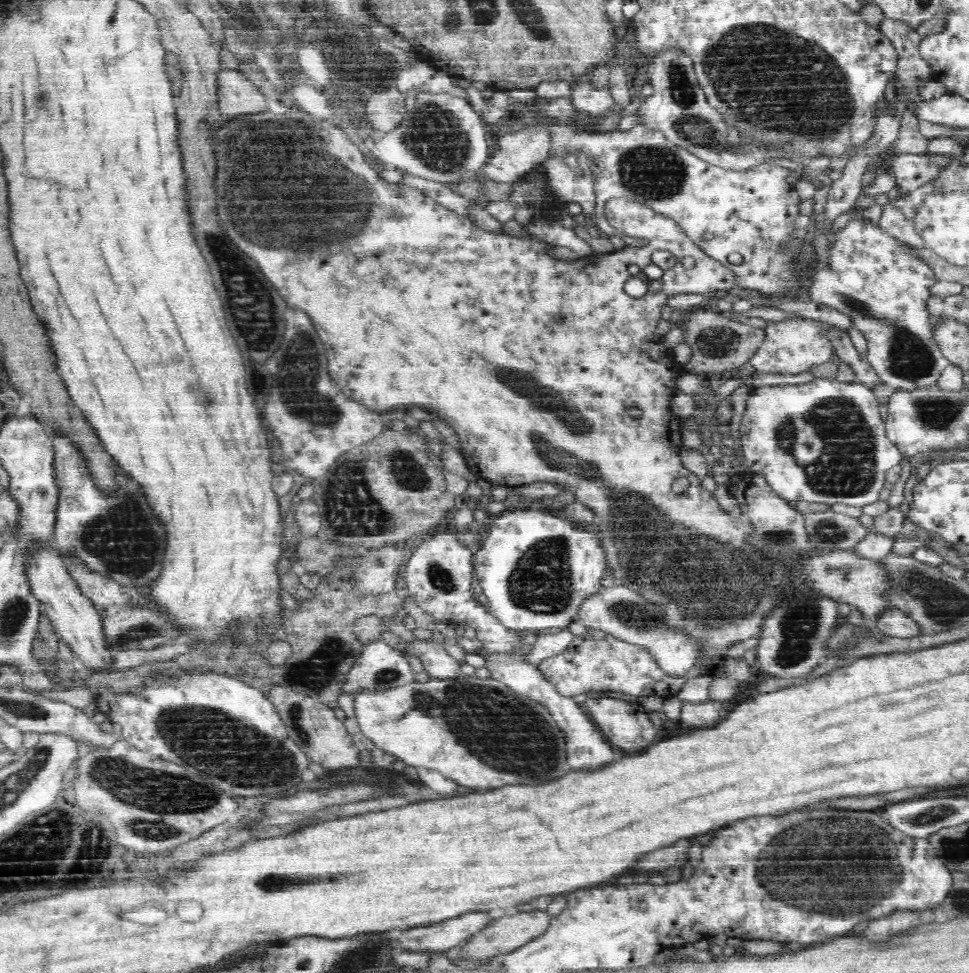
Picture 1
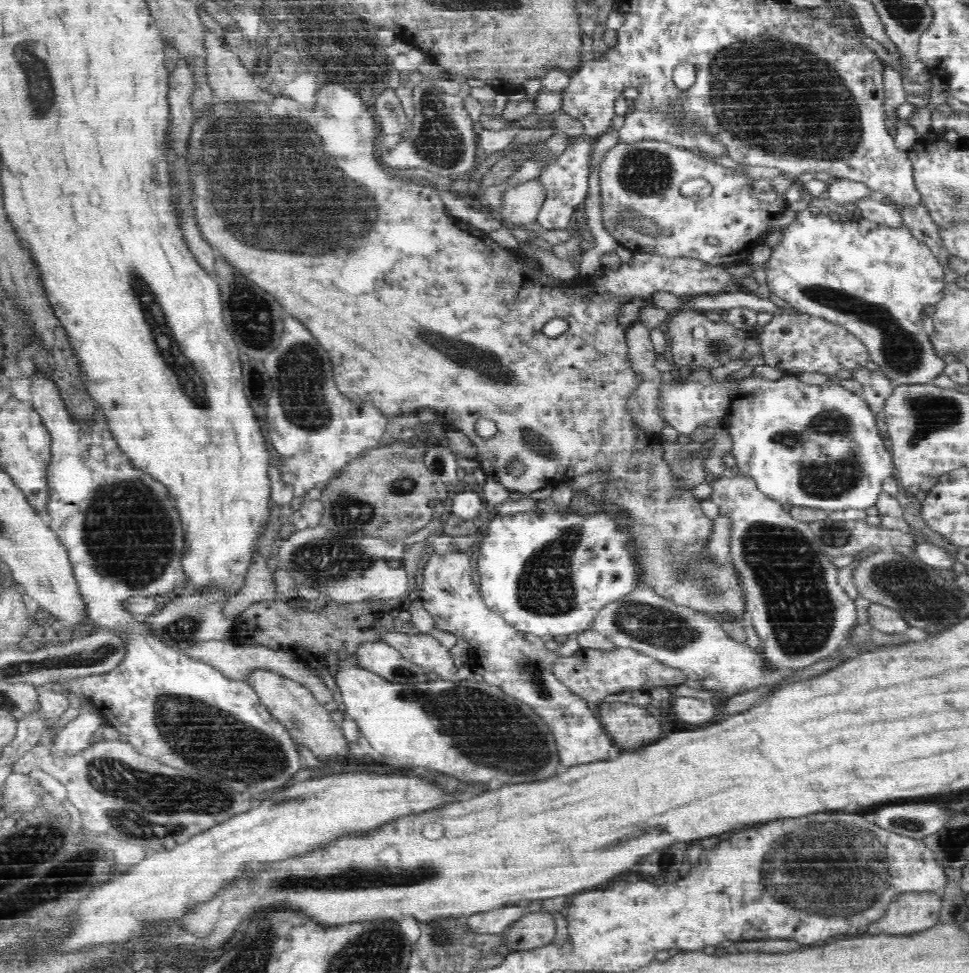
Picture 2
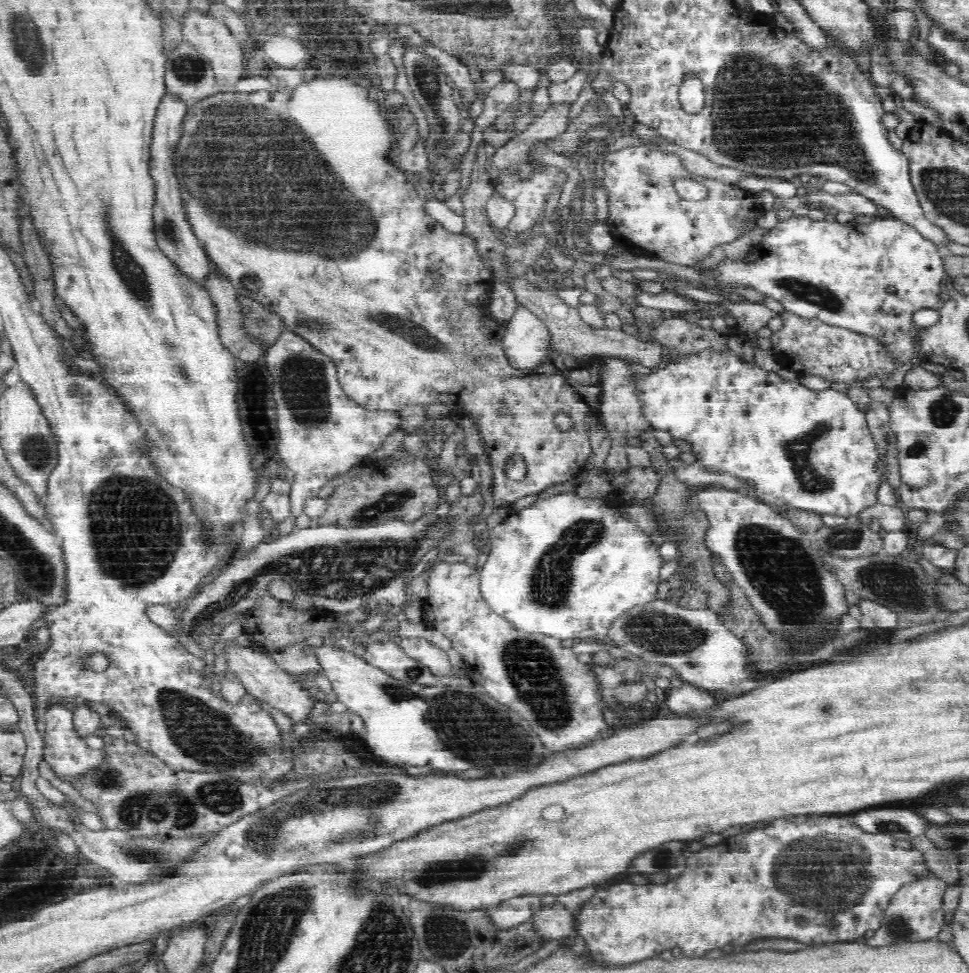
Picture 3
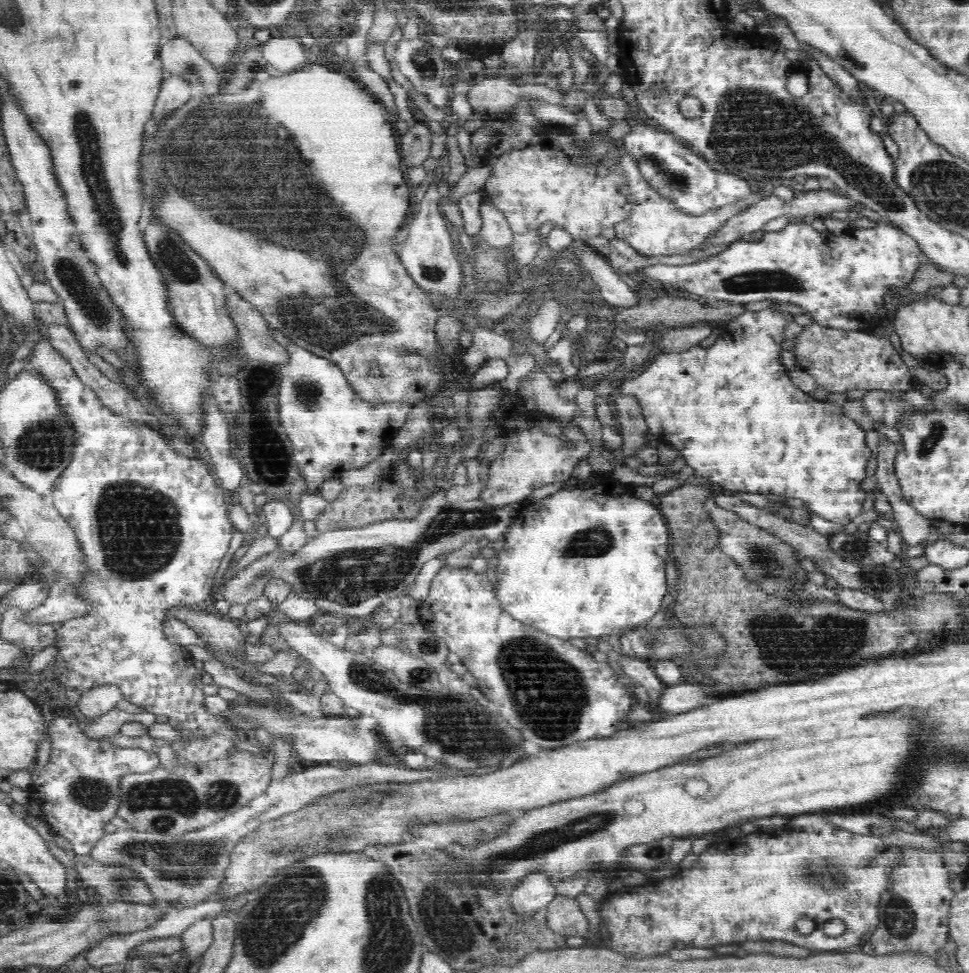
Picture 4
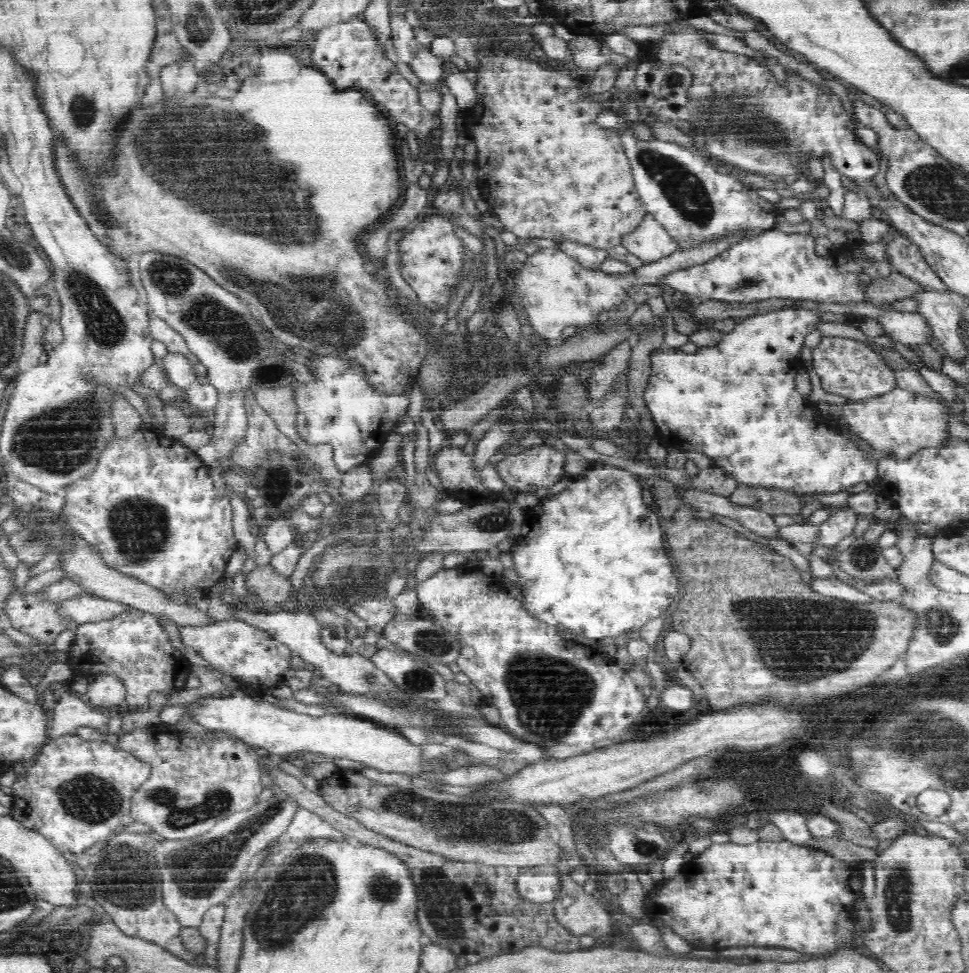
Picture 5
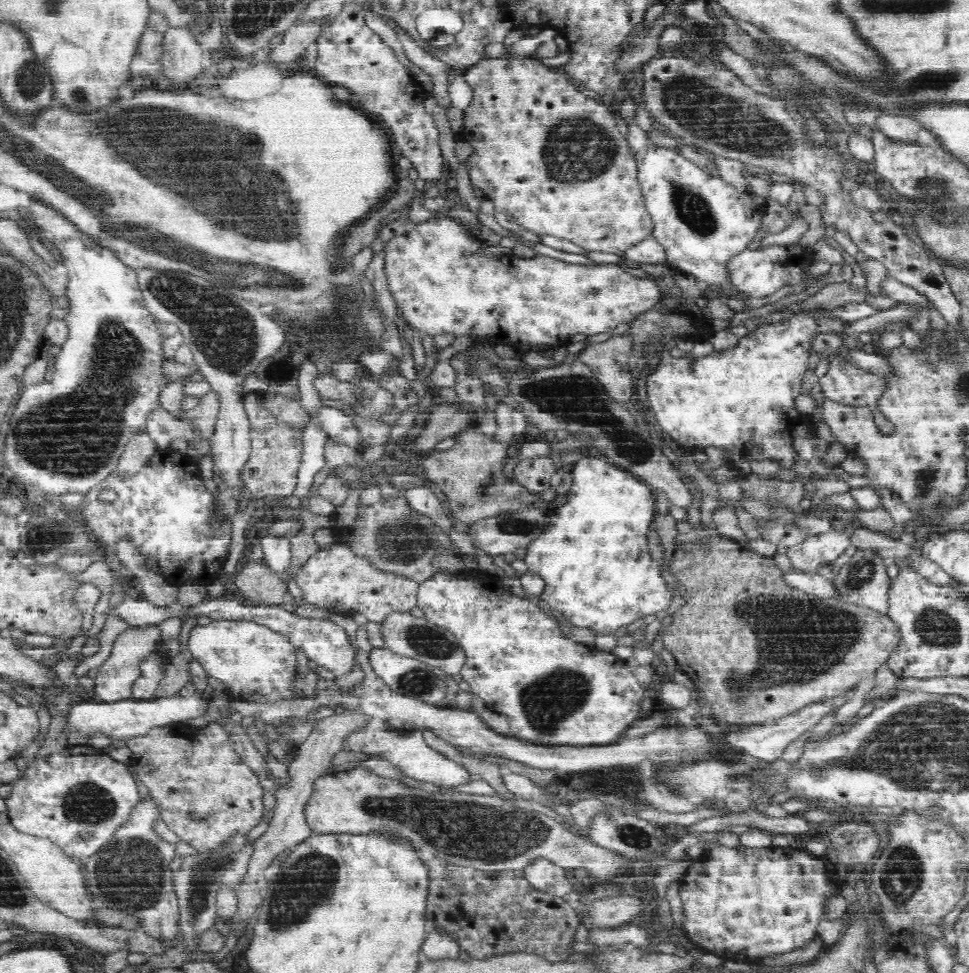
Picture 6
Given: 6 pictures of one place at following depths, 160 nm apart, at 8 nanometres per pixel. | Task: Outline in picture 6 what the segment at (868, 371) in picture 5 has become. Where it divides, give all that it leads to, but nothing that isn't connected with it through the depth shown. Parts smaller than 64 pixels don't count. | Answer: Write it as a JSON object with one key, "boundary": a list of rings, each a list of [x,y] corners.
{"boundary":[[[834,353],[828,357],[829,370],[825,376],[819,378],[819,384],[822,387],[822,391],[825,394],[825,398],[833,400],[835,403],[842,403],[850,406],[863,406],[870,407],[870,410],[874,412],[874,420],[880,432],[884,435],[892,434],[894,431],[894,424],[890,422],[885,416],[882,416],[882,412],[876,410],[876,403],[882,391],[886,390],[886,378],[884,376],[868,373],[860,369],[855,364],[850,364],[841,358],[839,353]]]}

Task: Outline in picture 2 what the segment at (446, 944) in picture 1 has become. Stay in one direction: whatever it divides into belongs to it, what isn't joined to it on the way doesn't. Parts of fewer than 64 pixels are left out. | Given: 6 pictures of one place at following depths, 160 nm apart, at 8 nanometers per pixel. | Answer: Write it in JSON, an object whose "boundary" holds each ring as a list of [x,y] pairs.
{"boundary":[[[524,904],[504,905],[494,910],[466,916],[464,925],[476,934],[504,933],[524,915]]]}

